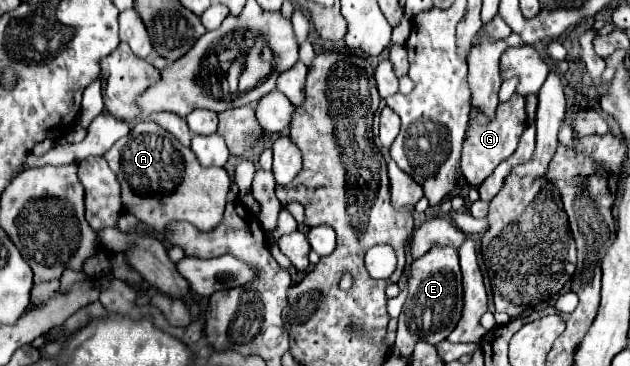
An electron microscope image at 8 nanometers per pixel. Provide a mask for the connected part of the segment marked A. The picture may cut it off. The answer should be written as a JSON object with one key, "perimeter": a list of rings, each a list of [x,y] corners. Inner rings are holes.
{"perimeter":[[[151,119],[139,121],[129,135],[119,139],[105,155],[103,155],[117,175],[117,181],[121,185],[121,201],[123,209],[131,215],[135,215],[139,221],[149,225],[159,237],[163,233],[169,233],[173,221],[187,221],[195,225],[199,231],[213,231],[223,219],[223,211],[227,205],[227,193],[231,187],[231,179],[223,167],[201,167],[197,157],[189,147],[183,147],[169,131],[163,131],[159,125],[155,125]]]}

